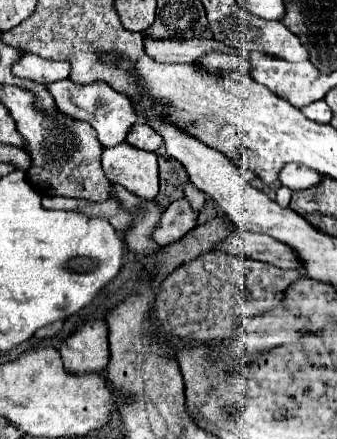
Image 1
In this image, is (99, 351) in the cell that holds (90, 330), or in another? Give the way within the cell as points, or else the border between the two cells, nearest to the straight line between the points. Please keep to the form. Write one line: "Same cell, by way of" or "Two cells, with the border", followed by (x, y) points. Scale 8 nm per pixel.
Same cell, by way of (89, 341)

